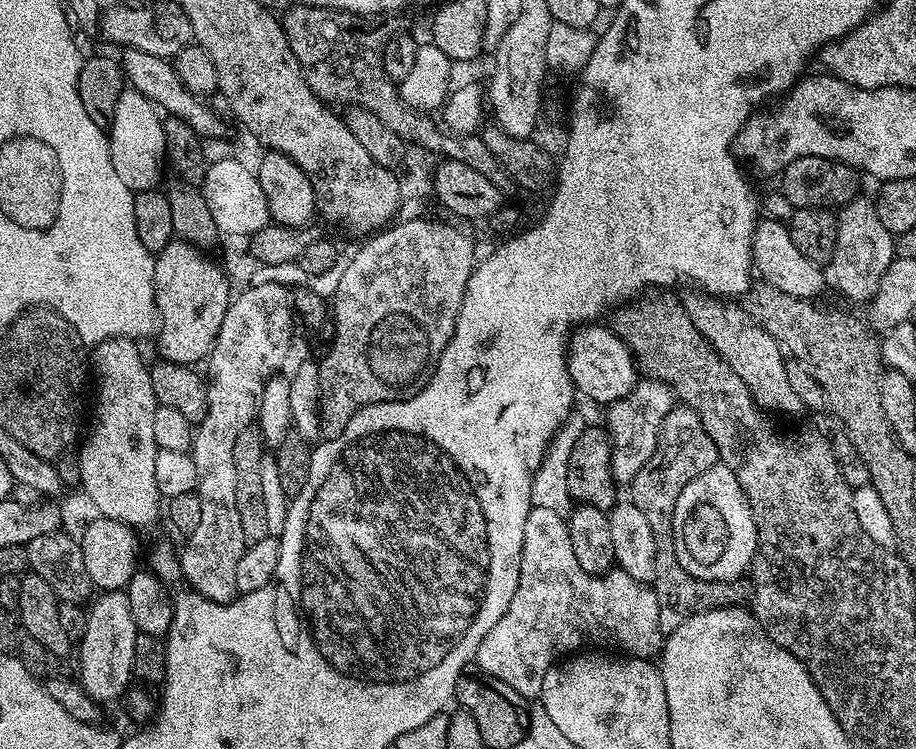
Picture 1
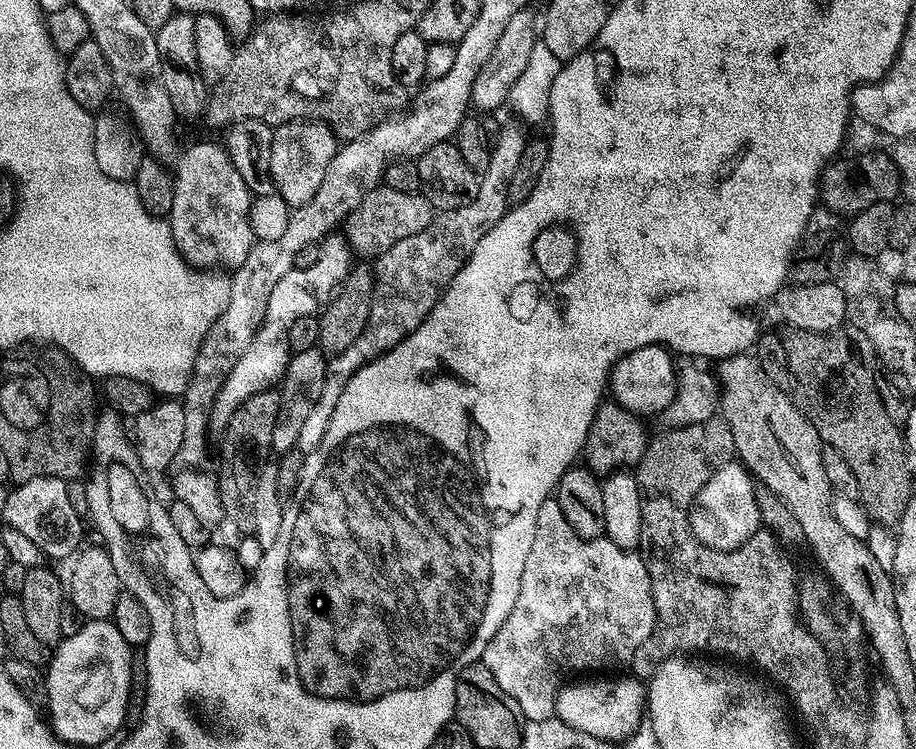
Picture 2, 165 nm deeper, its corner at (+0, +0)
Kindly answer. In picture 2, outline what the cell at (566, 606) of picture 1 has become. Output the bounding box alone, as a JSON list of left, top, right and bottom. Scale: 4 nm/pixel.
[482,498,655,721]

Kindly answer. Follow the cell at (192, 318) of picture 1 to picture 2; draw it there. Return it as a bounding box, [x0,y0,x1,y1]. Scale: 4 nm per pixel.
[166,142,256,270]

